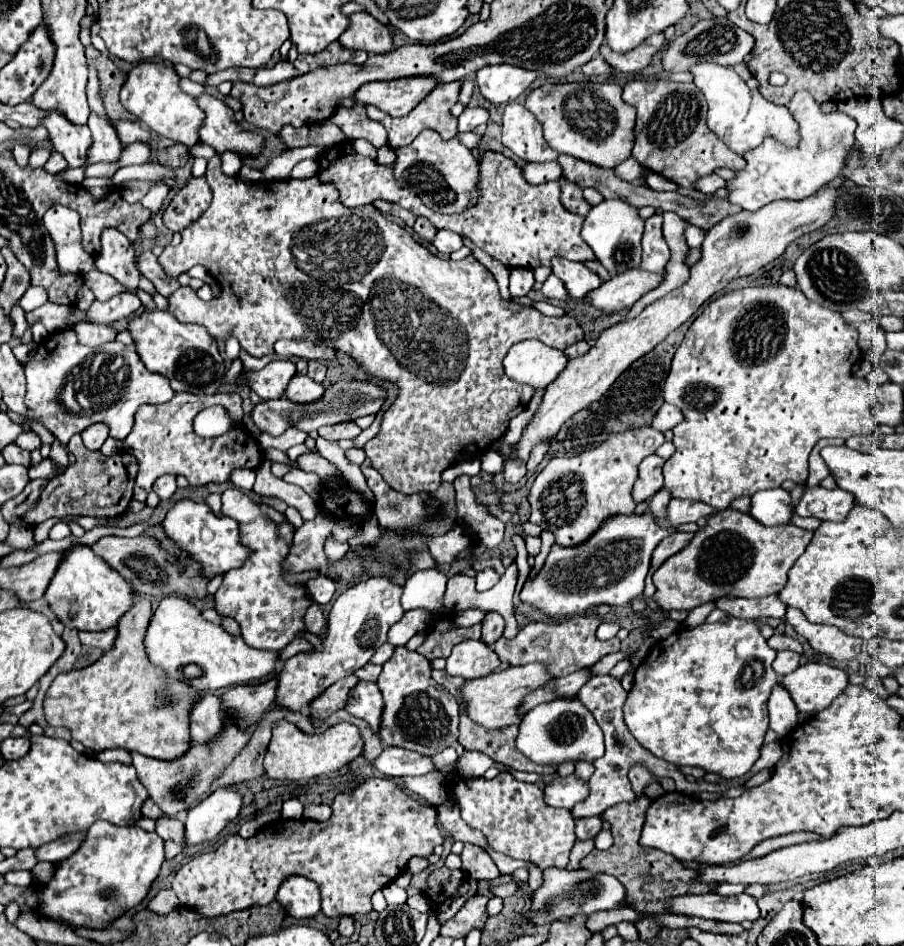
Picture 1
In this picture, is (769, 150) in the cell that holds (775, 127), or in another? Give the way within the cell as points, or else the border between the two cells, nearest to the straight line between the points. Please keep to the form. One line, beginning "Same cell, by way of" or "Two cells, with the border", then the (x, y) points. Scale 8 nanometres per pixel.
Two cells, with the border (743, 156), (744, 153), (759, 147), (767, 138), (774, 138), (777, 142), (790, 149), (800, 146), (799, 123), (793, 118), (792, 112), (786, 105)

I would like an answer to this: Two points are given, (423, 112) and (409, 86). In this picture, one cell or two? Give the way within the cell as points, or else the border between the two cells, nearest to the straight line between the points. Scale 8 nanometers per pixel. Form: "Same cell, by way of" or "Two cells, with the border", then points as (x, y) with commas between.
Two cells, with the border (366, 106), (375, 105), (395, 118), (405, 117), (439, 83)

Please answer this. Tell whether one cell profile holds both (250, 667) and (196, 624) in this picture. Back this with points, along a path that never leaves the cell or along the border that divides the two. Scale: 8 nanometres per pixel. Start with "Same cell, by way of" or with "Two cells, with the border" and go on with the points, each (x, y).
Same cell, by way of (247, 670), (242, 661)

